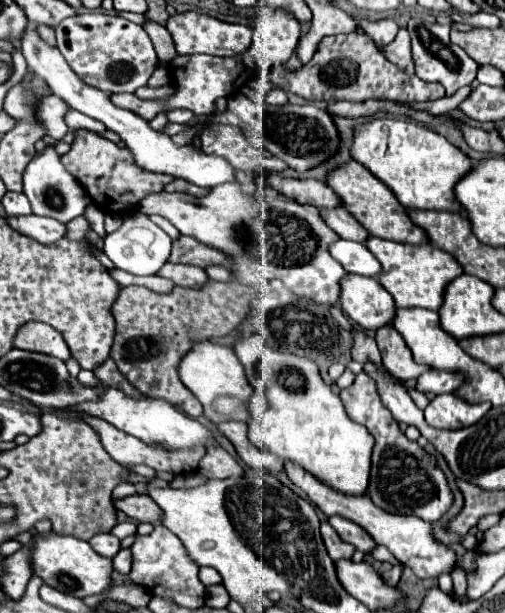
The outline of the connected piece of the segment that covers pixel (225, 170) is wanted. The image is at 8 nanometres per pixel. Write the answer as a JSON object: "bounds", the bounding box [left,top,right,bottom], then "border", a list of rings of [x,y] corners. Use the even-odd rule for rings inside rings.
{"bounds":[20,26,236,188],"border":[[[34,26],[26,28],[20,42],[22,42],[20,50],[22,50],[22,54],[24,54],[26,62],[28,62],[28,68],[34,74],[38,74],[40,78],[44,78],[46,84],[52,88],[52,92],[58,94],[60,98],[64,98],[74,110],[78,110],[78,112],[82,112],[82,114],[86,114],[90,118],[100,120],[108,130],[116,132],[120,136],[120,140],[126,144],[126,148],[132,152],[134,162],[136,162],[138,168],[146,170],[146,172],[168,174],[172,178],[186,180],[186,182],[190,182],[194,186],[200,186],[200,188],[214,188],[214,186],[224,184],[224,182],[236,182],[234,168],[224,158],[204,154],[196,146],[176,146],[170,136],[166,136],[164,132],[152,130],[146,120],[138,118],[136,114],[132,114],[128,110],[122,110],[122,108],[114,106],[110,102],[108,94],[102,94],[100,90],[92,90],[92,86],[84,86],[82,82],[78,82],[76,74],[70,70],[70,66],[66,66],[66,60],[62,58],[60,50],[48,46],[38,36]]]}

